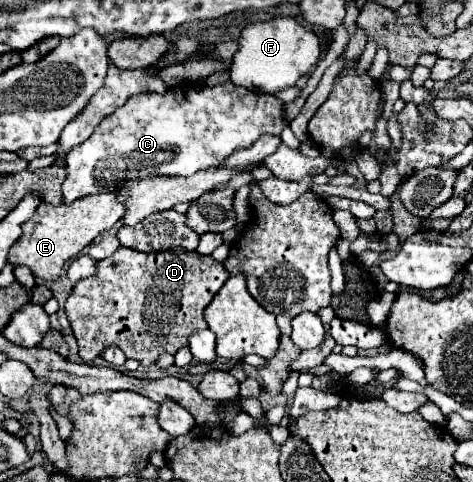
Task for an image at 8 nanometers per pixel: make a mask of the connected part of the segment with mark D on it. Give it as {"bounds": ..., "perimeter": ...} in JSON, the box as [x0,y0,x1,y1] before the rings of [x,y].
{"bounds":[66,248,228,366],"perimeter":[[[118,248],[112,258],[96,262],[96,274],[80,280],[72,294],[66,300],[66,316],[70,320],[72,332],[80,346],[80,358],[86,364],[92,364],[96,356],[102,354],[106,346],[120,346],[126,358],[134,358],[144,366],[154,364],[162,352],[176,354],[182,346],[188,344],[188,334],[194,330],[206,328],[204,308],[212,302],[214,294],[228,280],[228,270],[222,262],[216,262],[212,256],[186,250],[168,250],[144,254],[132,248]]]}

